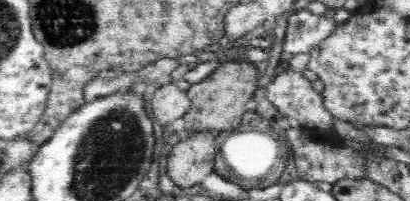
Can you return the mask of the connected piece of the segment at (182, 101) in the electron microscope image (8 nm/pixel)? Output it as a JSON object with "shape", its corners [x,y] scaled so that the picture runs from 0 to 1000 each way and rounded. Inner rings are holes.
{"shape":[[[417,413],[380,443],[368,473],[366,507],[373,572],[395,627],[420,617],[427,592],[446,582],[468,517],[454,453]]]}

